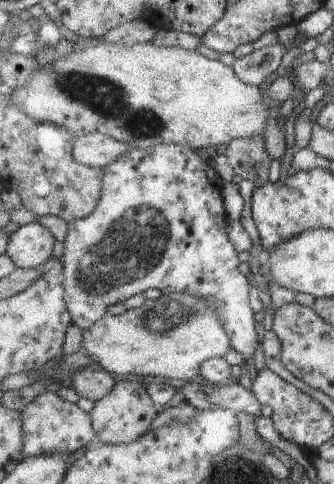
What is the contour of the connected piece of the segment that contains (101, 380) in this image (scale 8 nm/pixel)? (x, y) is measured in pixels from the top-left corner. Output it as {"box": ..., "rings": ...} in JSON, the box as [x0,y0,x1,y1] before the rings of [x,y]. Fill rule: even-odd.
{"box":[69,365,117,403],"rings":[[[98,365],[72,373],[69,384],[76,389],[79,396],[94,403],[113,393],[117,385],[112,374]]]}

